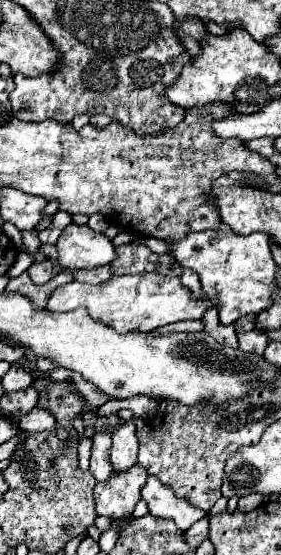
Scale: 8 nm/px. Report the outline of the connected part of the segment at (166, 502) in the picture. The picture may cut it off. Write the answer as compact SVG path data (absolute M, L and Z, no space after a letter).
M149 476L147 484L143 486L141 498L147 502L149 512L159 518L171 518L181 530L187 530L193 522L207 518L207 512L189 504L187 500L181 500L169 490L165 484L161 484L157 478Z

